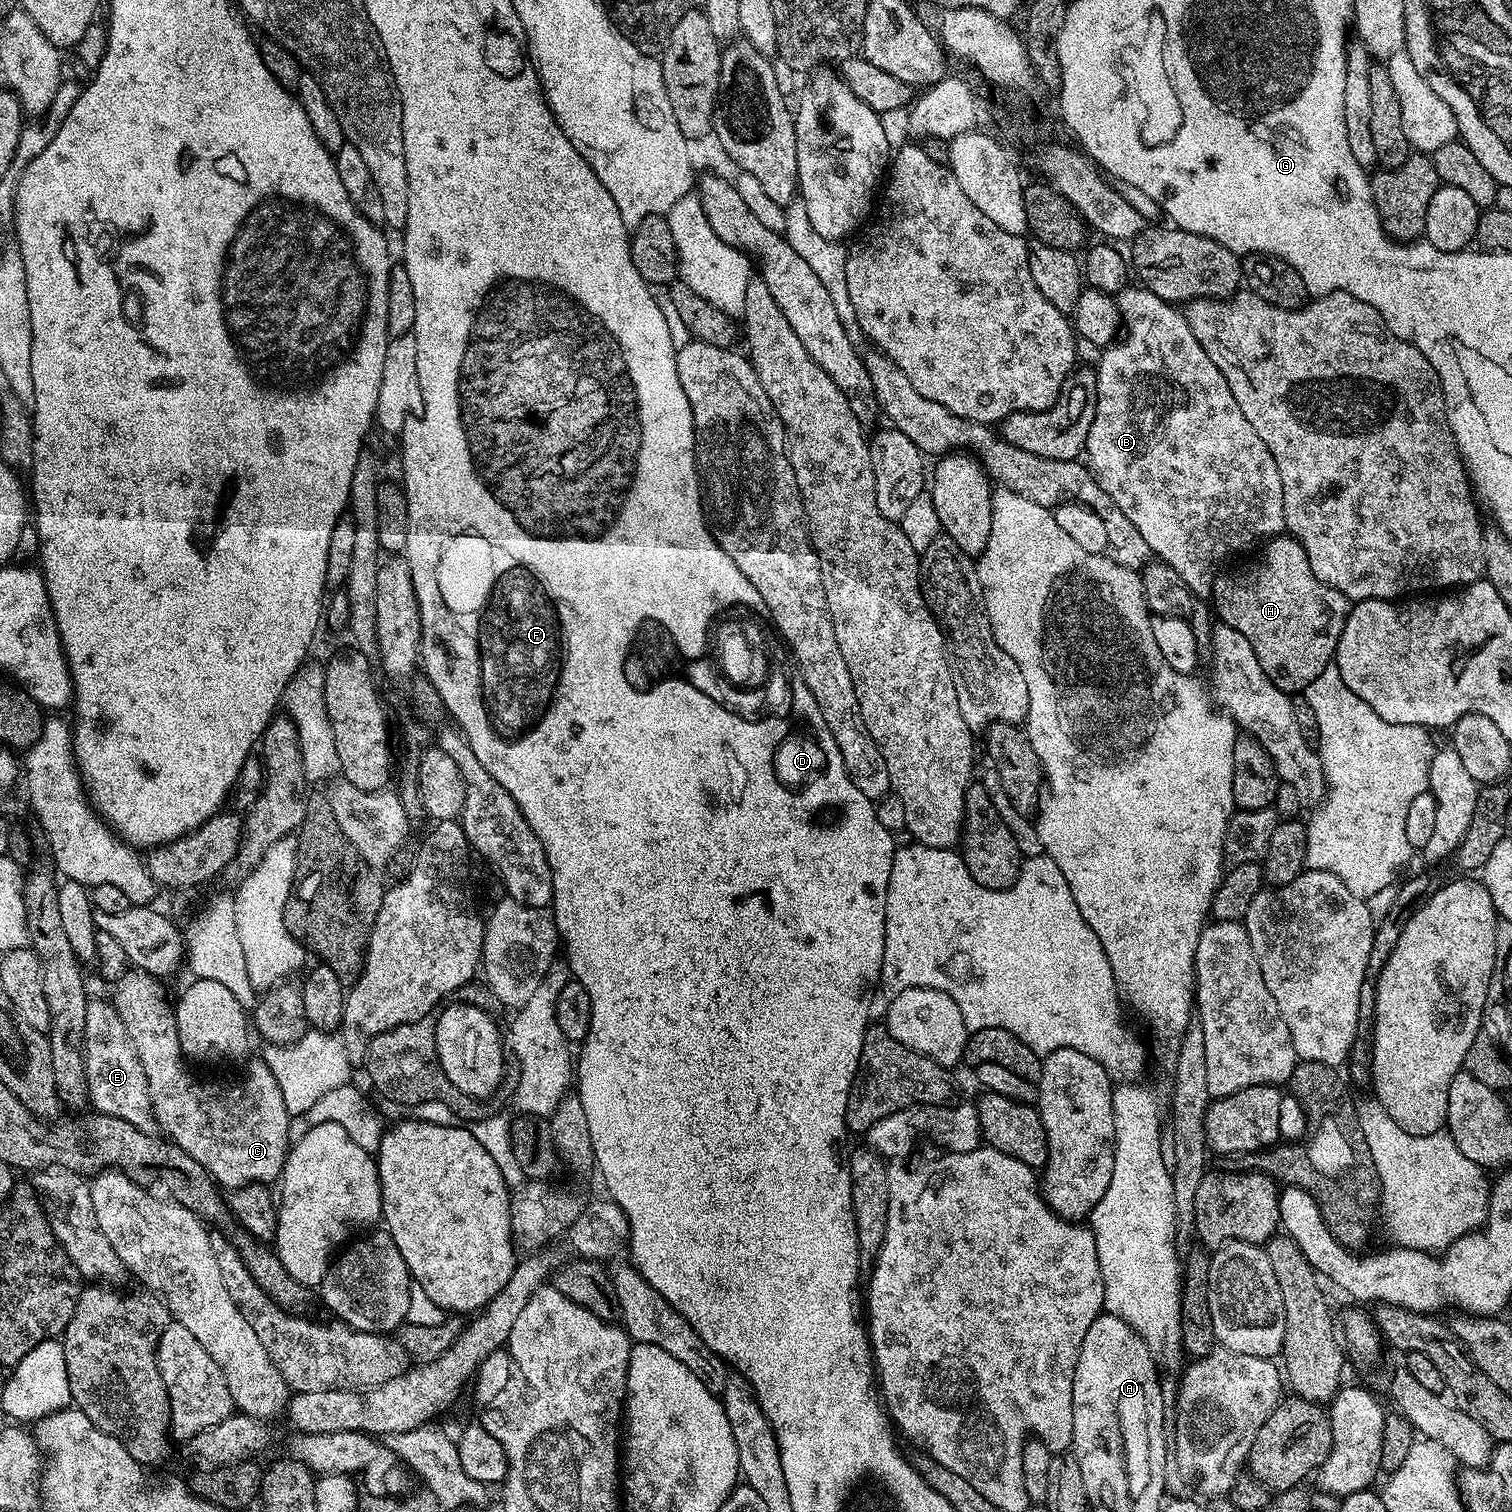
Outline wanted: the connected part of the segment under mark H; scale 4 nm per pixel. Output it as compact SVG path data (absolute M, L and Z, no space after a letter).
M1291 534L1272 537L1263 548L1264 553L1245 572L1221 571L1212 587L1210 603L1220 615L1219 623L1238 630L1238 634L1243 634L1246 642L1254 646L1254 654L1258 654L1258 663L1266 678L1270 678L1278 690L1300 694L1310 686L1310 682L1314 682L1314 678L1318 678L1318 674L1322 674L1322 670L1326 670L1328 664L1333 663L1338 638L1342 638L1346 626L1350 601L1345 592L1334 590L1334 586L1326 586L1326 582L1314 578L1306 550L1302 550Z

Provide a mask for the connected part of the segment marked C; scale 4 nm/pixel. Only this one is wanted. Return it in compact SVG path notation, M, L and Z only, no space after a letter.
M139 970L125 971L121 979L114 984L114 1003L132 1040L136 1057L142 1064L150 1090L152 1115L156 1117L159 1131L171 1143L186 1150L186 1154L190 1154L194 1162L204 1167L221 1189L231 1190L247 1184L271 1185L279 1181L290 1147L290 1115L283 1102L278 1082L260 1058L256 1058L256 1061L245 1070L241 1080L232 1080L229 1084L195 1080L188 1073L186 1057L180 1050L173 1005L170 1000L168 1004L167 998L164 997L164 988L160 984L163 983L157 977Z

